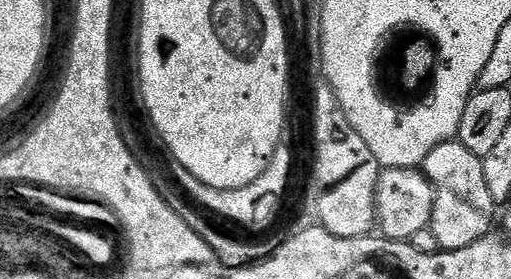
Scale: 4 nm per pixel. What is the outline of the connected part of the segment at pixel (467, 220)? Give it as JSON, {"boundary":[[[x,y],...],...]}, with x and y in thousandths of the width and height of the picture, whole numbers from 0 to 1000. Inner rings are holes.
{"boundary":[[[900,509],[861,516],[843,538],[843,552],[836,552],[828,613],[851,695],[838,817],[851,839],[857,892],[875,903],[898,896],[906,882],[922,882],[922,867],[937,867],[937,853],[967,828],[969,735],[945,638],[943,563],[922,552],[922,538],[914,538],[914,523]]]}

